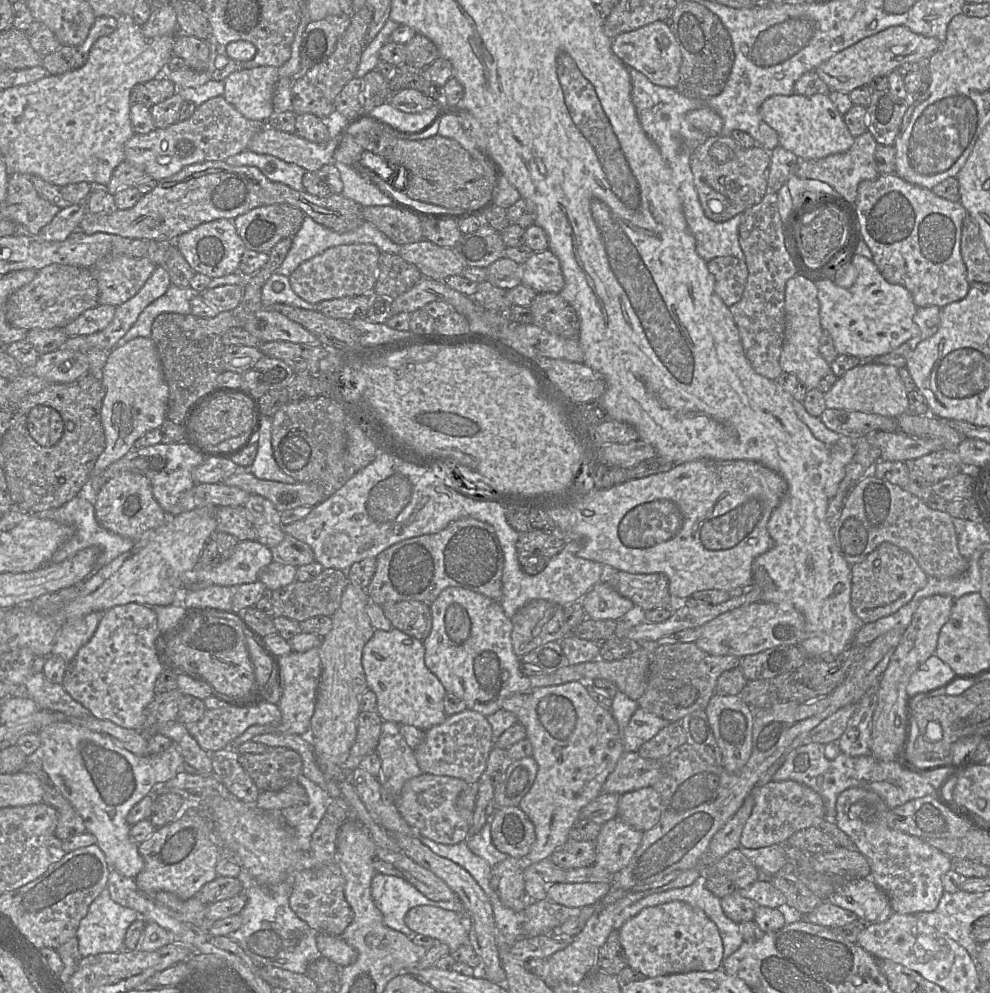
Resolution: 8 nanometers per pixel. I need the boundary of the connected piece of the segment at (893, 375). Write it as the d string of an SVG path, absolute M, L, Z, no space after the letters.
M863 361L837 378L831 389L824 394L826 408L898 417L910 412L908 391L899 375L898 368L892 365Z

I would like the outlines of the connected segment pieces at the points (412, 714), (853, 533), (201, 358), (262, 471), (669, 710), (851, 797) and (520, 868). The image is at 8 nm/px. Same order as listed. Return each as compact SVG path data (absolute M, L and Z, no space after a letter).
M395 629L375 630L362 650L366 683L376 695L376 711L383 721L406 724L427 731L446 719L443 699L447 693L425 665L423 641Z
M866 475L852 489L833 530L838 551L851 566L861 562L881 543L890 542L910 553L928 576L954 578L968 568L968 559L958 549L950 514L929 508L900 486L873 475Z
M288 237L278 242L269 252L269 260L258 271L248 276L244 294L233 309L219 312L212 318L191 314L163 312L152 322L151 340L157 350L164 377L168 385L166 419L179 424L189 405L217 385L218 376L224 371L222 353L225 345L222 335L232 327L243 327L250 316L262 309L262 288L270 276L282 264L292 244Z
M264 416L257 442L257 454L249 471L258 479L277 481L287 484L297 483L285 474L276 463L271 445L272 417Z
M695 642L658 645L650 656L648 684L638 707L659 718L679 722L684 716L706 709L715 693L719 676L739 666L741 658L733 655L716 656L700 649Z
M848 788L837 798L835 823L867 858L871 867L870 879L887 895L893 912L932 912L944 893L942 878L952 869L952 859L921 838L890 828L889 811L875 792Z
M508 857L496 864L491 872L491 886L498 893L501 902L508 908L522 912L533 900L529 900L525 891L524 861Z

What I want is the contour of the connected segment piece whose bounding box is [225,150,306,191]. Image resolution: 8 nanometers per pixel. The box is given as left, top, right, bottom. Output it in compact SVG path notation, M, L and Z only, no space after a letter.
M248 150L228 157L225 162L231 166L257 167L270 181L285 184L296 191L304 191L302 178L306 170L294 163Z

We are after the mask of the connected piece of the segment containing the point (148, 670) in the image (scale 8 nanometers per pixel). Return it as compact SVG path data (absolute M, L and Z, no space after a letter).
M131 602L110 608L104 612L92 638L67 664L64 690L95 718L140 731L144 711L155 696L156 680L163 670L155 650L160 634L152 607Z

